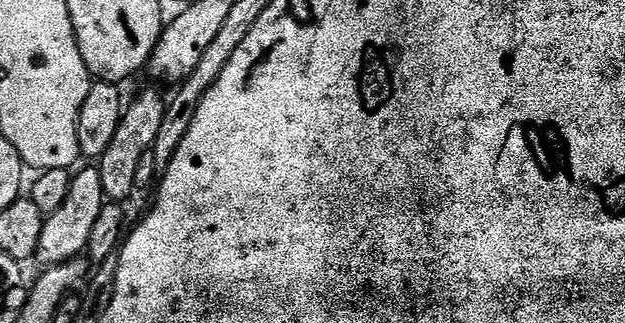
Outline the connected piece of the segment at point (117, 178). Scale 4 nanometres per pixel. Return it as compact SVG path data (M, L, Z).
M143 91L135 100L126 104L123 120L119 122L117 133L113 133L113 141L109 141L109 149L97 161L101 173L101 189L104 196L111 201L124 201L136 190L137 164L145 153L151 150L157 137L157 129L161 129L161 117L165 117L167 108L164 96L155 91Z

